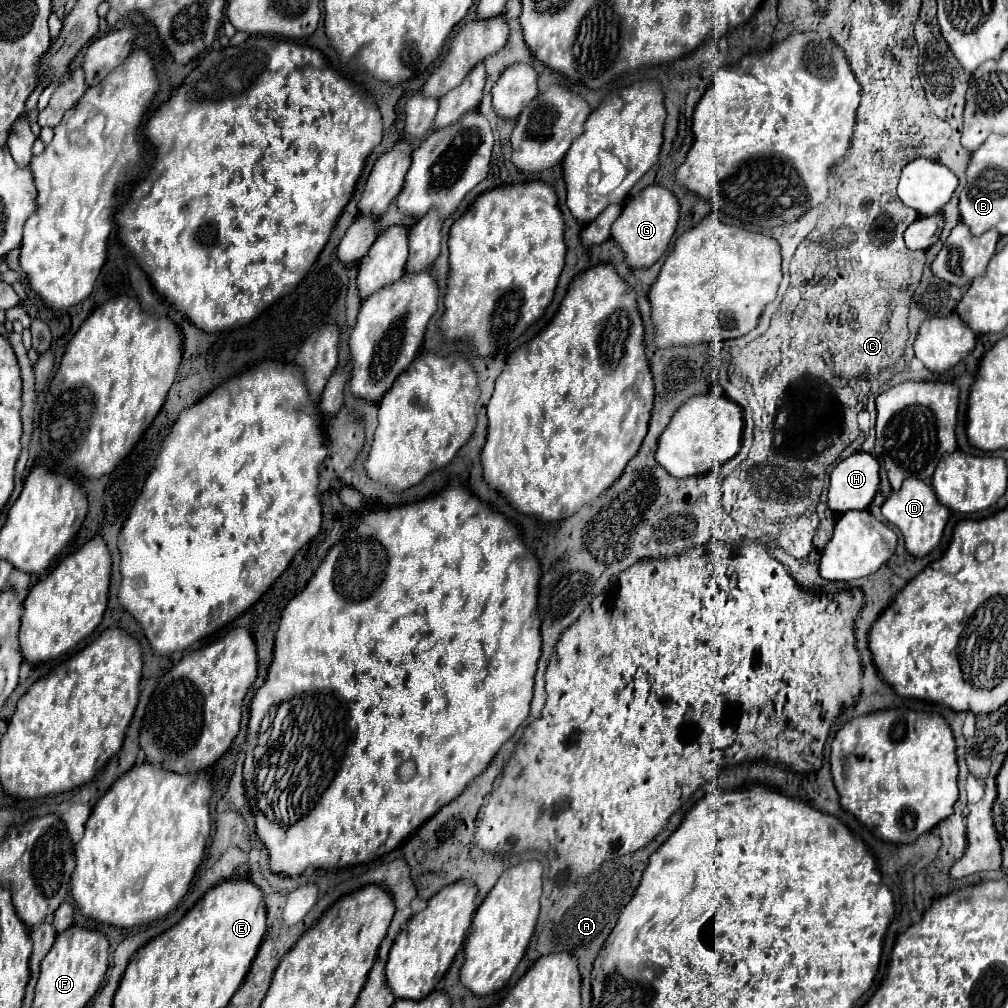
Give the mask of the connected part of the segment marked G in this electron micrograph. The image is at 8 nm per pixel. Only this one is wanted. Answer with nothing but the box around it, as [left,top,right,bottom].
[612,186,678,268]

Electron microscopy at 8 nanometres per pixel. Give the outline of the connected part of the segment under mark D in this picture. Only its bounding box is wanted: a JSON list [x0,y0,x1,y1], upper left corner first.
[882,478,950,558]

